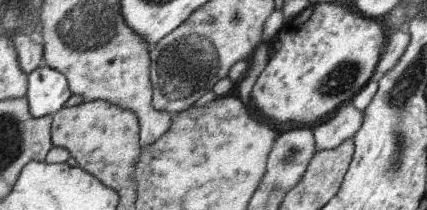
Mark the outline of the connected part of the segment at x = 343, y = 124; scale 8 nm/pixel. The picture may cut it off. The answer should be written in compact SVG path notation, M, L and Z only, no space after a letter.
M347 102L329 122L317 126L312 131L316 141L316 151L332 150L345 140L353 139L363 123L362 112L357 110L352 102Z

